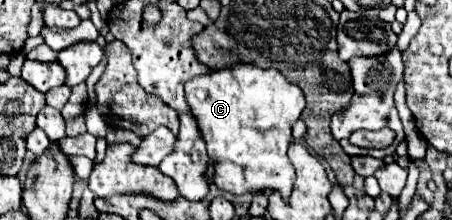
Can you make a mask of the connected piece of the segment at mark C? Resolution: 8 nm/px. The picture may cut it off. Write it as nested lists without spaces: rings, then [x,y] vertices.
[[[239,62],[189,80],[185,96],[207,142],[207,152],[215,162],[213,182],[217,188],[231,194],[279,190],[288,202],[295,170],[287,158],[287,146],[291,144],[291,126],[305,108],[299,86],[289,82],[279,70],[263,70]]]

